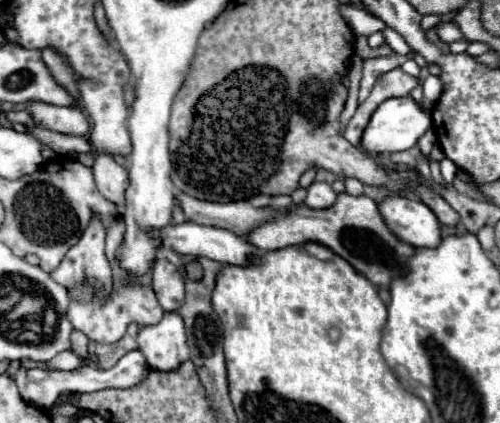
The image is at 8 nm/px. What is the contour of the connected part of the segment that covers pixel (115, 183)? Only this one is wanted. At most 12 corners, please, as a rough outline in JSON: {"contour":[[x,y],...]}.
{"contour":[[111,156],[93,164],[101,196],[125,206],[127,172]]}

